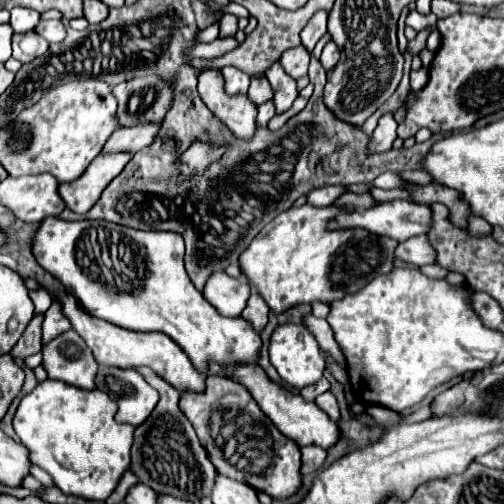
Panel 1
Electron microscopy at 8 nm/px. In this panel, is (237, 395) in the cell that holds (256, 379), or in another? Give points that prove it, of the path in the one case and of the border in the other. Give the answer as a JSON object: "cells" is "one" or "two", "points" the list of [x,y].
{"cells":"two","points":[[228,376],[230,376],[231,380],[248,389],[250,395],[260,406],[260,409],[268,415],[272,423],[280,431]]}

